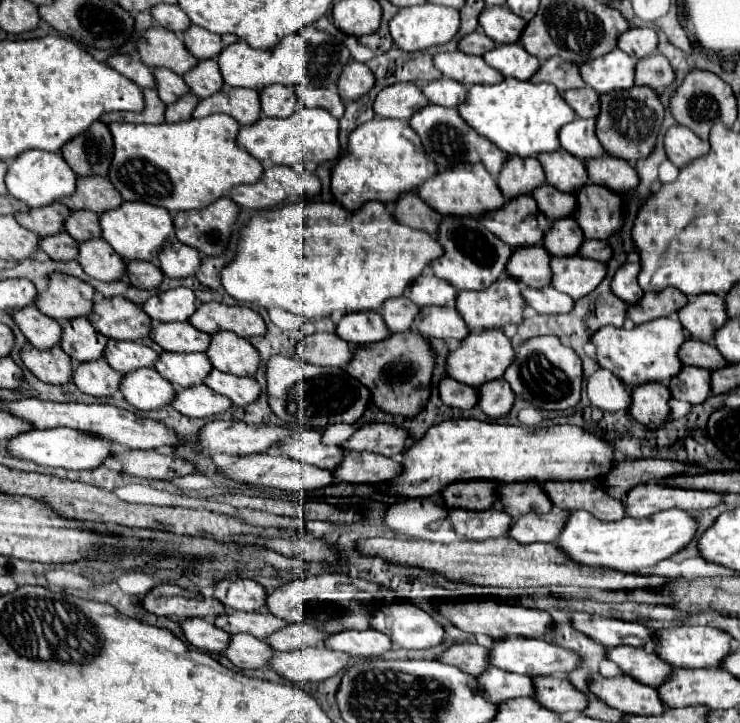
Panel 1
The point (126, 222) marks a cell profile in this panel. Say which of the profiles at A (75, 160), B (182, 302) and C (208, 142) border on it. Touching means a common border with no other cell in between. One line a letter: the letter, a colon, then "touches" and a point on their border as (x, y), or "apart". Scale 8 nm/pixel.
A: apart
B: apart
C: touches (150, 205)

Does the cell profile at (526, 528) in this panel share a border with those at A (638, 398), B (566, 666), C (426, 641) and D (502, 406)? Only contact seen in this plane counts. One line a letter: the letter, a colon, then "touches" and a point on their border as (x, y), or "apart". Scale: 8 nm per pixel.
A: apart
B: apart
C: apart
D: apart

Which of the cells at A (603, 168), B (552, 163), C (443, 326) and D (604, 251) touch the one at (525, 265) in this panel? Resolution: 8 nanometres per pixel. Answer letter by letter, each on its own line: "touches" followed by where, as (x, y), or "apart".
A: apart
B: apart
C: apart
D: apart

